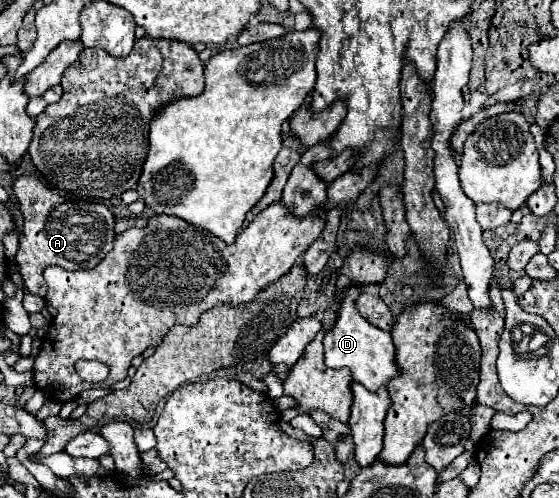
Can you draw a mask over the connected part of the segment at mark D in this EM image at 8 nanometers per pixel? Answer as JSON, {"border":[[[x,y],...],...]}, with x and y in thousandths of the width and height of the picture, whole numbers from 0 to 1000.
{"border":[[[617,598],[610,606],[610,622],[603,631],[599,655],[581,671],[581,731],[589,739],[614,739],[621,735],[631,751],[631,763],[649,771],[657,783],[678,783],[696,763],[707,759],[717,743],[710,739],[707,723],[707,691],[699,683],[699,671],[689,663],[674,663],[667,651],[660,651],[649,635],[642,635],[635,606],[628,598]]]}

